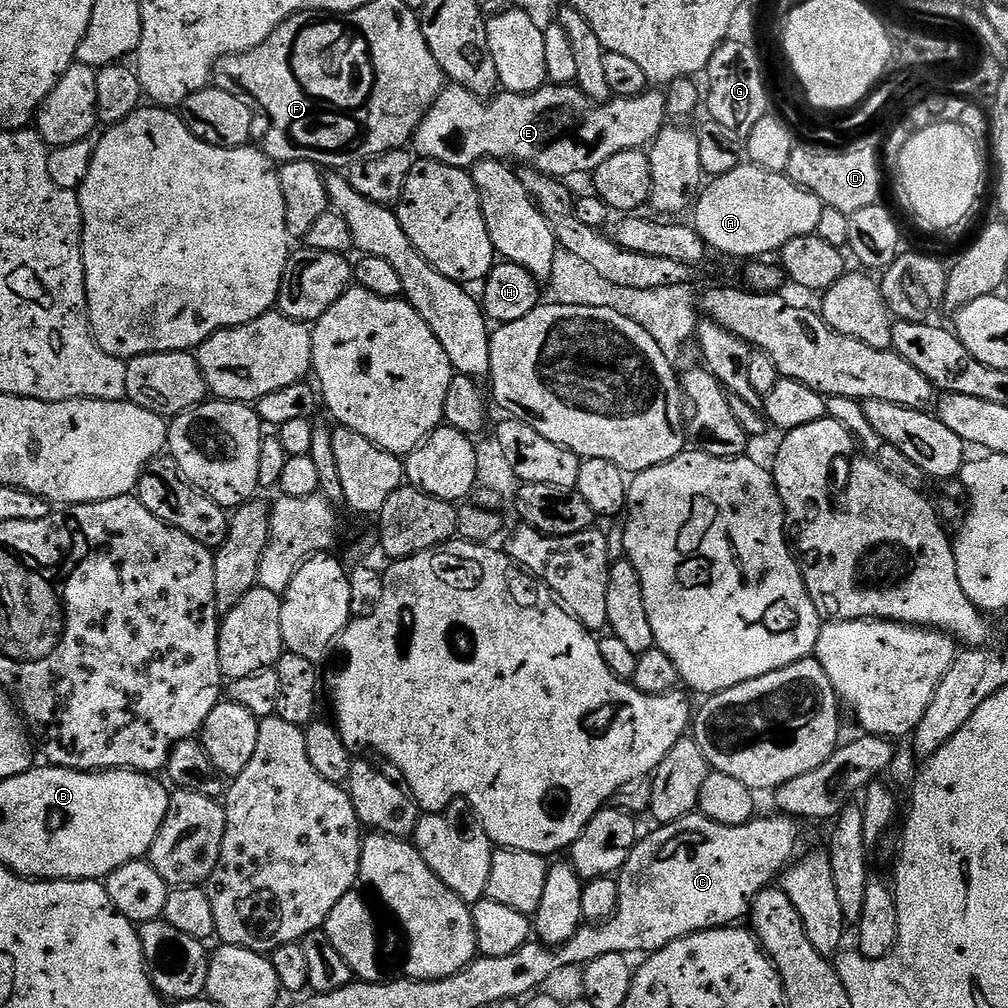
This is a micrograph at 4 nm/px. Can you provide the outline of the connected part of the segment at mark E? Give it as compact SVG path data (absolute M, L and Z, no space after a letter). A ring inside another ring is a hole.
M449 83L440 91L434 106L422 118L414 137L414 152L417 157L425 160L437 160L446 166L471 169L473 163L485 158L490 160L511 161L511 156L523 162L529 168L536 168L542 174L553 178L568 178L579 172L595 173L606 158L614 154L622 154L622 150L643 149L666 126L666 109L664 106L665 93L660 90L645 90L639 96L622 96L613 98L605 104L594 104L580 93L575 86L545 86L527 96L517 92L501 91L491 97L483 108L481 101L469 99L468 112L472 121L464 132L464 100L466 93L458 85Z

